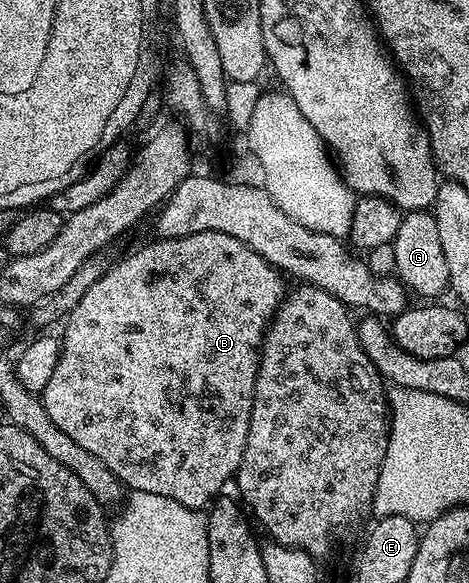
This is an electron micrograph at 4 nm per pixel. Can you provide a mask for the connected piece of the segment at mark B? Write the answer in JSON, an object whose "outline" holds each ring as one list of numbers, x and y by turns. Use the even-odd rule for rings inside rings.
{"outline":[[205,231,192,233,175,239,155,238,154,243,146,243,139,251,123,257,119,263,111,262,106,271,80,297,76,309,65,316,66,332,61,332,62,352,56,361,56,369,48,385,40,392,40,398,48,417,56,421,80,449,88,449,92,457,100,457,112,473,121,481,123,488,144,493,160,493,160,497,172,497,180,505,195,509,205,508,218,499,221,487,233,480,244,453,246,438,250,432,254,386,258,376,258,356,262,340,266,338,266,329,278,312,278,306,287,294,288,287,282,284,283,272,277,271,260,253,248,249,244,241,228,237,228,233]]}

